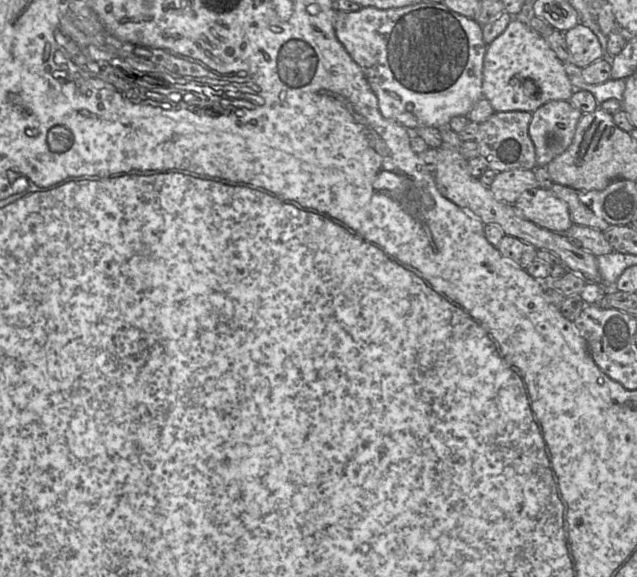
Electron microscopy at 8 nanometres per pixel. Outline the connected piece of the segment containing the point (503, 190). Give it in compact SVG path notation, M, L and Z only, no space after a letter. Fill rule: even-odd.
M511 169L496 173L489 189L496 200L514 204L520 196L539 188L534 170Z

